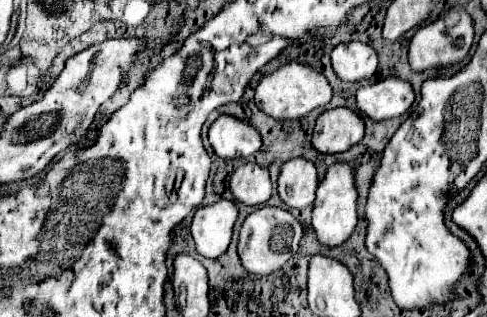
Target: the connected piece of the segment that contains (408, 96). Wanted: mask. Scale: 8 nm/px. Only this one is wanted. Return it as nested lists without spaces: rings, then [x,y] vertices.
[[[385,77],[371,81],[357,91],[359,111],[375,121],[403,115],[415,101],[415,93],[409,81],[399,77]]]

